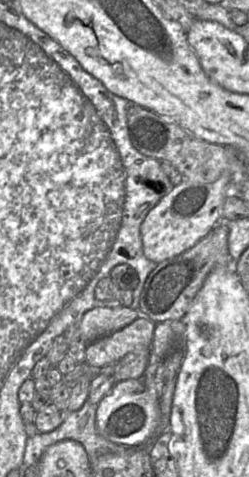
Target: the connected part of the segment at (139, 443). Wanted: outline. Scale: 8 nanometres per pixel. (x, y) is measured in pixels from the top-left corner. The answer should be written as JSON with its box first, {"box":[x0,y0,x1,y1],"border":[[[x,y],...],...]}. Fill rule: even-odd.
{"box":[96,378,159,447],"border":[[[141,378],[128,379],[114,384],[113,388],[97,404],[96,428],[98,433],[116,444],[129,447],[145,447],[159,422],[159,398],[149,392]]]}

